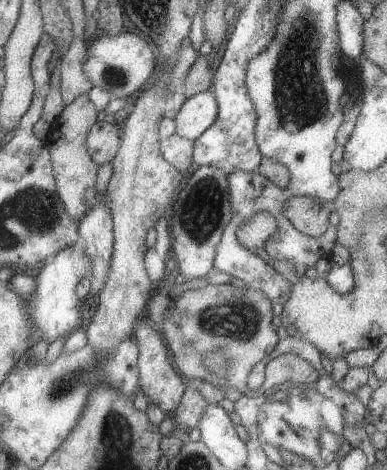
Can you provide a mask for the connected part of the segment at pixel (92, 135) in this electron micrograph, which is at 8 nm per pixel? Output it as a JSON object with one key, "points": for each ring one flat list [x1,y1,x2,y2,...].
{"points":[[96,121,88,128,85,145,96,166,102,166,114,158,120,146,119,126,117,122]]}

